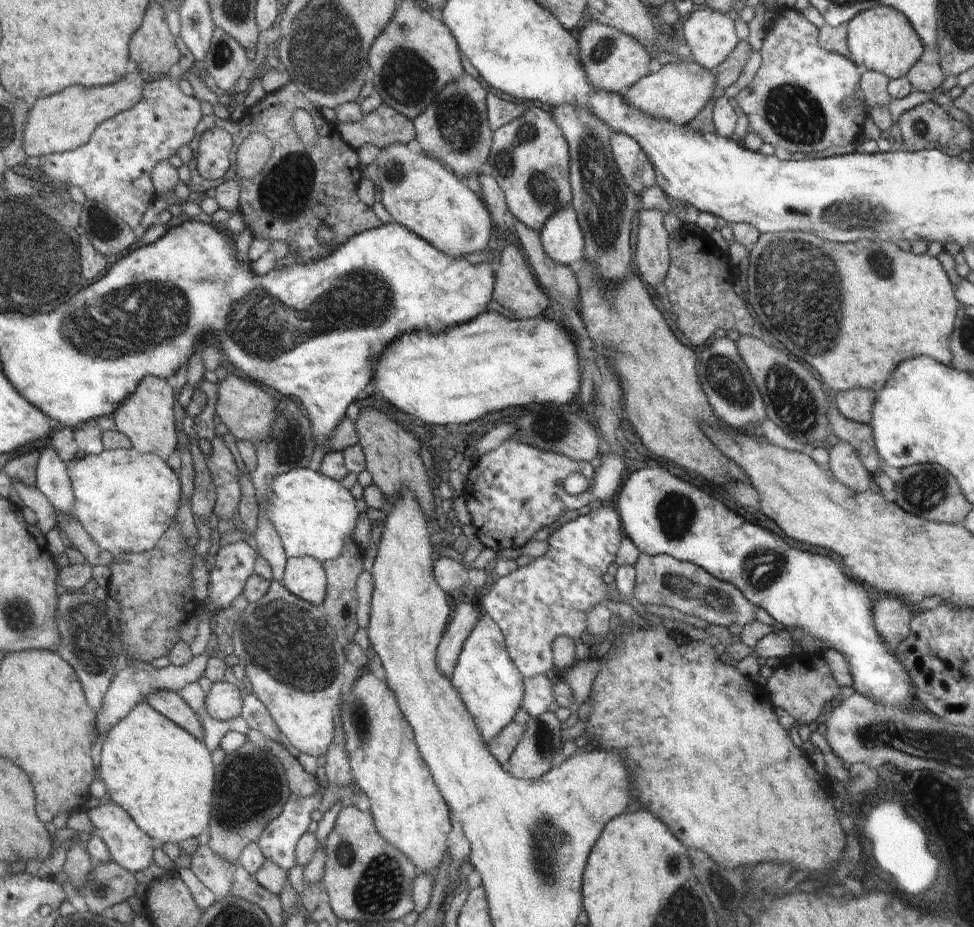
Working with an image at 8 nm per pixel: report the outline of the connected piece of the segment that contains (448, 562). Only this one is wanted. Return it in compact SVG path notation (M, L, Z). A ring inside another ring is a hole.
M439 557L434 562L434 578L440 588L444 592L450 592L451 595L468 584L472 584L474 588L478 589L484 587L483 569L466 570L462 563L449 557Z

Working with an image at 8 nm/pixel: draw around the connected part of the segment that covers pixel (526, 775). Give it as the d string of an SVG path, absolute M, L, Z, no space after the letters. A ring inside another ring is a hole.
M555 712L531 717L524 736L508 760L508 772L522 780L538 780L548 773L554 756L562 750L562 726Z

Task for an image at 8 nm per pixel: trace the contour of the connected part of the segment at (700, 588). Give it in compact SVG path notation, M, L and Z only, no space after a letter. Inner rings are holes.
M640 553L635 564L636 578L633 597L642 604L668 606L684 616L692 616L716 626L746 626L756 619L756 608L735 584L718 579L701 566L681 561L672 555L652 556Z

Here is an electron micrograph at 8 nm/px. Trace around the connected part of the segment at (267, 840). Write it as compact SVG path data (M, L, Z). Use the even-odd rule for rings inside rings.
M322 791L306 798L290 793L280 816L270 820L258 838L257 845L268 862L280 866L286 873L294 868L296 844L308 830L312 812L322 804L322 797Z

